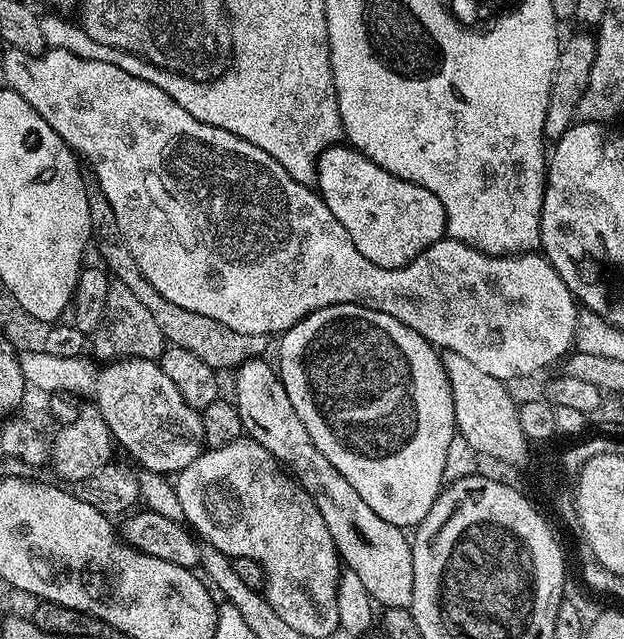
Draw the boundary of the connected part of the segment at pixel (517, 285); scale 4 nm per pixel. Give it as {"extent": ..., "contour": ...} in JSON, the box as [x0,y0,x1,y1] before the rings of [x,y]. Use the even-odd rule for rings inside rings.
{"extent":[37,48,579,384],"contour":[[[49,48],[40,57],[41,66],[37,66],[37,74],[41,74],[41,82],[45,82],[45,94],[49,94],[49,98],[57,102],[57,110],[61,110],[61,131],[57,135],[65,141],[65,145],[78,159],[84,162],[85,158],[86,164],[93,169],[93,174],[97,177],[96,189],[100,190],[111,212],[115,214],[115,224],[125,241],[125,247],[129,249],[135,264],[141,269],[141,275],[161,293],[162,298],[175,304],[180,310],[195,312],[199,316],[209,316],[234,332],[280,336],[319,308],[327,308],[331,304],[359,304],[363,308],[395,316],[395,320],[419,332],[419,336],[423,336],[438,351],[450,350],[459,352],[459,356],[467,356],[467,360],[471,360],[475,368],[487,372],[487,376],[495,376],[502,384],[509,384],[512,378],[525,378],[528,374],[551,365],[552,362],[560,363],[574,349],[579,308],[567,284],[563,284],[559,272],[555,272],[544,253],[485,254],[446,236],[405,266],[383,268],[379,264],[371,264],[371,260],[367,260],[367,256],[363,256],[363,252],[355,248],[355,240],[351,240],[347,228],[343,228],[343,224],[335,220],[331,208],[327,208],[316,189],[310,188],[304,182],[296,182],[283,168],[283,164],[267,156],[263,148],[255,148],[255,144],[237,138],[223,128],[215,128],[211,124],[195,120],[195,116],[179,108],[179,104],[175,104],[175,100],[171,100],[167,92],[135,76],[127,76],[127,72],[123,72],[123,68],[115,68],[115,64],[92,60],[93,66],[85,66],[85,58],[64,49]],[[73,74],[77,74],[77,106],[73,106]]]}

